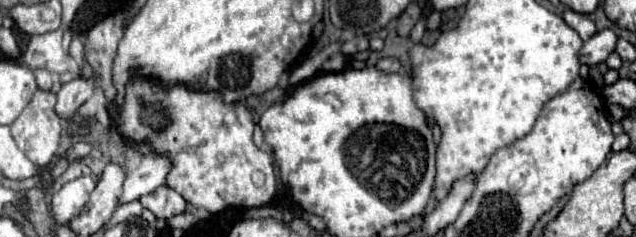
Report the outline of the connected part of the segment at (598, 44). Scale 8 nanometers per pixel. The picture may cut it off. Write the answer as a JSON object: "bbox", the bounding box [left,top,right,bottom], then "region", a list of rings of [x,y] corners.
{"bbox":[580,29,616,65],"region":[[[602,29],[594,33],[580,51],[580,61],[586,65],[596,65],[606,61],[606,57],[616,49],[616,33],[612,29]]]}

